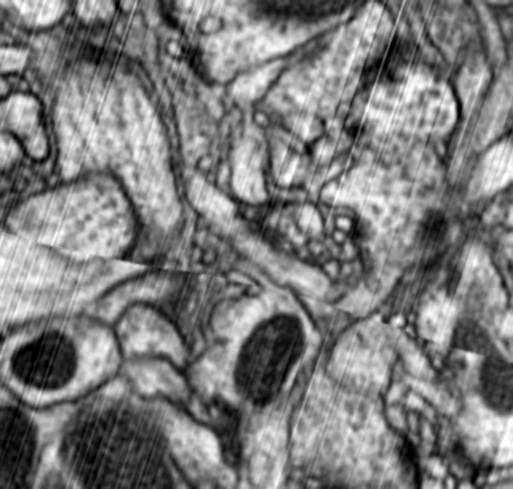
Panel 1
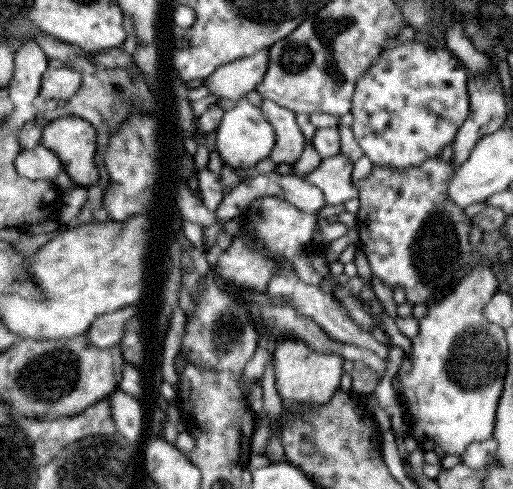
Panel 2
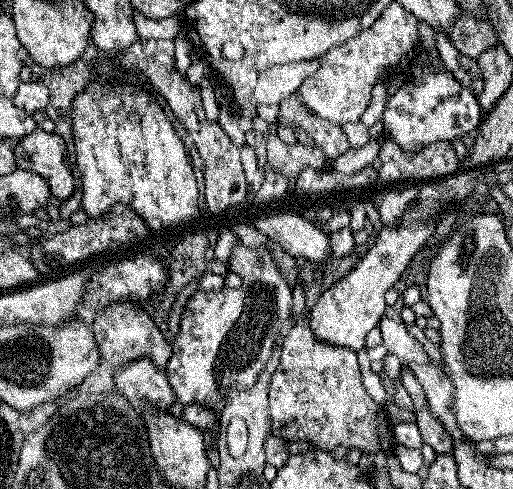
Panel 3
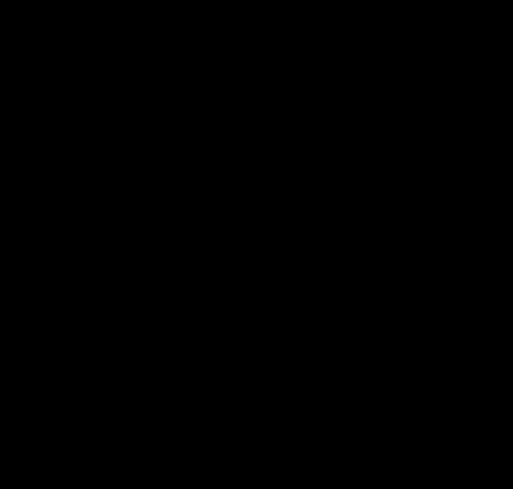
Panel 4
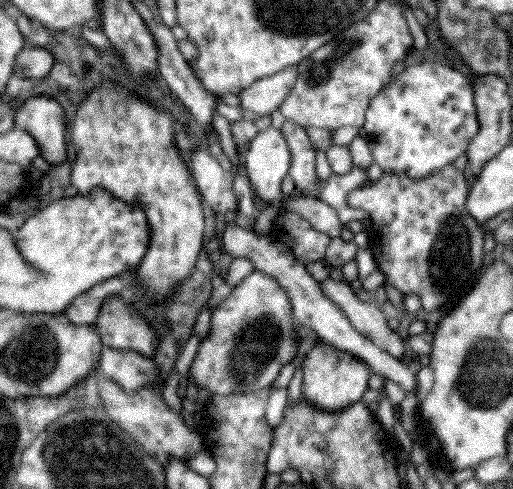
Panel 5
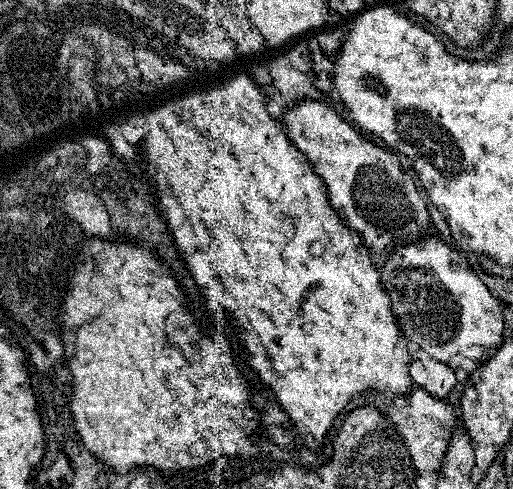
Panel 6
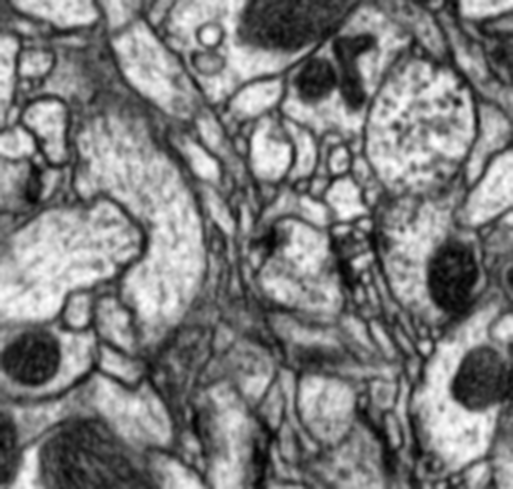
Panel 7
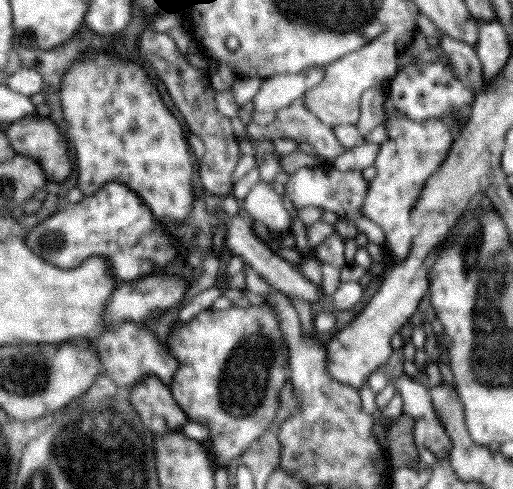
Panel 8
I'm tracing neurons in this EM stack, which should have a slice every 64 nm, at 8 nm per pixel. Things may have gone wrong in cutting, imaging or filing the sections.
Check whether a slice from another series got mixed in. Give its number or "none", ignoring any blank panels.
6

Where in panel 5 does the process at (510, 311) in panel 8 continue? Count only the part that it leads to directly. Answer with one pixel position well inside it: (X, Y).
(477, 375)

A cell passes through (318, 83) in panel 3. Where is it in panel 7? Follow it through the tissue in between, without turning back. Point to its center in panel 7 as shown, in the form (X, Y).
(332, 90)

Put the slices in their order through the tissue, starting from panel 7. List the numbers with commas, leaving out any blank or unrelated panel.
7, 2, 5, 1, 3, 8

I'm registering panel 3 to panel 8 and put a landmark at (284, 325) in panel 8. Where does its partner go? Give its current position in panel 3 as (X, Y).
(278, 278)

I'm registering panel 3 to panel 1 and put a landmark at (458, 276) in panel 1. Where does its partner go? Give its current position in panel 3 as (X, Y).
(472, 253)

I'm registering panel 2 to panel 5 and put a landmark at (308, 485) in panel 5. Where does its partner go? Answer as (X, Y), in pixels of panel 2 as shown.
(292, 466)

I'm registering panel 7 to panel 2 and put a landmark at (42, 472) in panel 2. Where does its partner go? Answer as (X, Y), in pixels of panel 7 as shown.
(26, 453)

